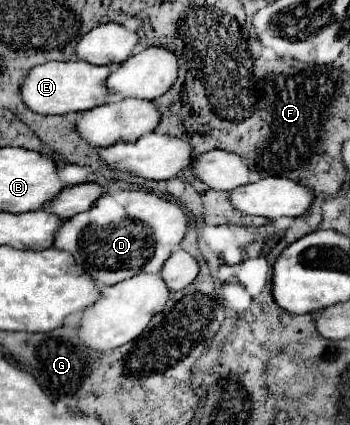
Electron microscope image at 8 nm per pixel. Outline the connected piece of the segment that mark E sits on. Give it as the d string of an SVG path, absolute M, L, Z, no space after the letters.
M83 60L47 62L31 68L31 72L23 80L21 96L23 102L39 114L71 114L71 112L91 110L95 106L103 106L115 100L115 94L111 94L107 86L103 86L111 70L115 70L115 66L95 66Z

